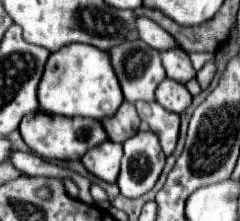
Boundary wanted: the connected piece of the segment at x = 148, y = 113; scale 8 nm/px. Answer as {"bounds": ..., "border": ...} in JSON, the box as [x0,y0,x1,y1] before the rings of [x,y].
{"bounds":[136,101,180,157],"border":[[[138,101],[136,103],[138,115],[142,121],[148,123],[148,127],[160,137],[160,145],[166,157],[170,157],[176,149],[178,143],[178,133],[180,133],[180,117],[176,113],[166,111],[162,105],[158,103],[144,103]]]}

